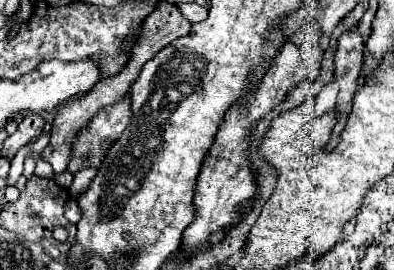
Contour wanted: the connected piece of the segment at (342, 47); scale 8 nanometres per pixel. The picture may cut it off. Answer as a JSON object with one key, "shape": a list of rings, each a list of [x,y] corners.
{"shape":[[[344,31],[338,39],[338,51],[336,51],[336,71],[334,79],[340,83],[340,93],[336,107],[340,109],[338,123],[332,131],[332,139],[328,149],[340,143],[340,135],[348,121],[348,111],[352,107],[352,97],[356,93],[356,81],[360,79],[362,63],[364,63],[364,39],[356,31]]]}

